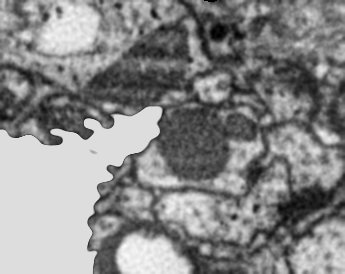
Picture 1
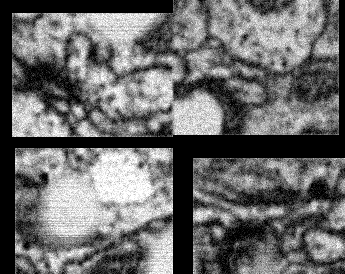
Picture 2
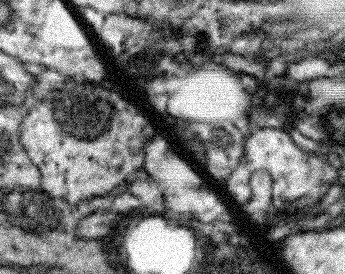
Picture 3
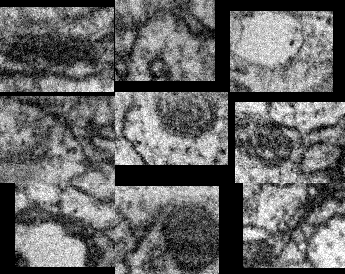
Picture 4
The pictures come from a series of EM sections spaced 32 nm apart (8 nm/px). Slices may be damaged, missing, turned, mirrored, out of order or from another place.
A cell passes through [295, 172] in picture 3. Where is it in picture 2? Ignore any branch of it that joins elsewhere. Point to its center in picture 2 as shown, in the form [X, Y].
[40, 45]

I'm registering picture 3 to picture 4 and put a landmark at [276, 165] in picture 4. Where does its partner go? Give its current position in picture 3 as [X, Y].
[43, 237]

